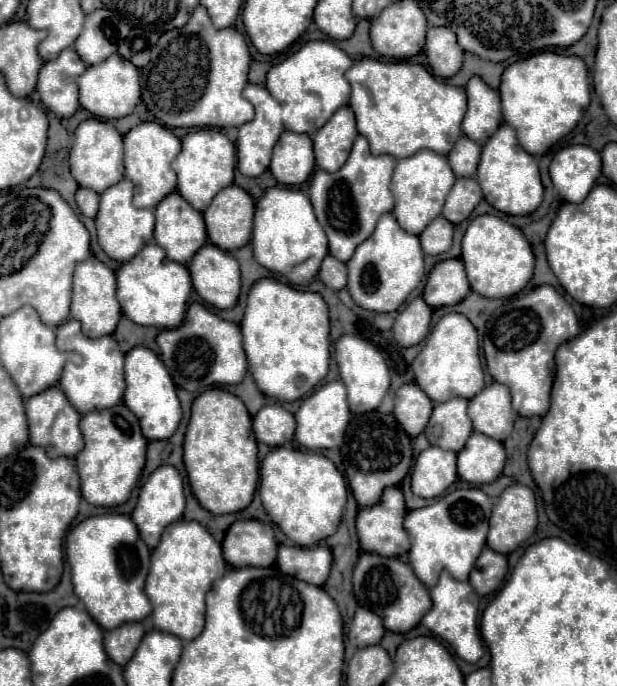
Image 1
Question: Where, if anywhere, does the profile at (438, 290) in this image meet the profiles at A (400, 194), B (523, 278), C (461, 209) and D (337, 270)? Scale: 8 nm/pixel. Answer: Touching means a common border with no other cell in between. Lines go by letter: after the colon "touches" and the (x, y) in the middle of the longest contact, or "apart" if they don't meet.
A: apart
B: touches (466, 273)
C: apart
D: apart

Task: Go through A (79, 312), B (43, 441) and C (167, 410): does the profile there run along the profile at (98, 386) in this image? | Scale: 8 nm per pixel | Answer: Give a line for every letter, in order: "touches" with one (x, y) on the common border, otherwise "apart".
A: touches (85, 333)
B: touches (69, 400)
C: touches (123, 377)

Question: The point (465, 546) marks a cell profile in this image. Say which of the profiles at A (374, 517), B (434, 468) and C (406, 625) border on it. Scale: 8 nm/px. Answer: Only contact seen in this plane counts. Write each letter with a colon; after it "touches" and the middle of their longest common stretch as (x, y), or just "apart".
A: touches (408, 538)
B: touches (441, 495)
C: touches (414, 572)

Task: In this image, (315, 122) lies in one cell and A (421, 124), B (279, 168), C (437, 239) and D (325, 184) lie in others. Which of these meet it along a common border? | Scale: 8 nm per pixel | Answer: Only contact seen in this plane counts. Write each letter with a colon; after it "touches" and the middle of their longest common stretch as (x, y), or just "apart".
A: touches (348, 81)
B: touches (297, 132)
C: apart
D: apart

